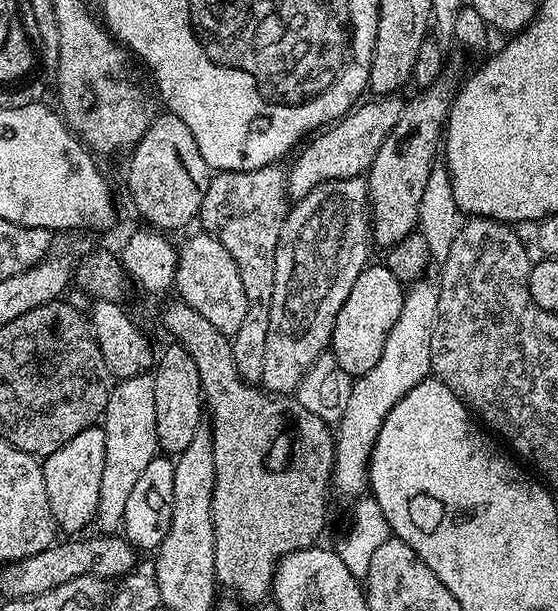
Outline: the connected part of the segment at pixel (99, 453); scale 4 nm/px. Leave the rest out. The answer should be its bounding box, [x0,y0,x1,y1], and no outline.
[43,425,106,536]

